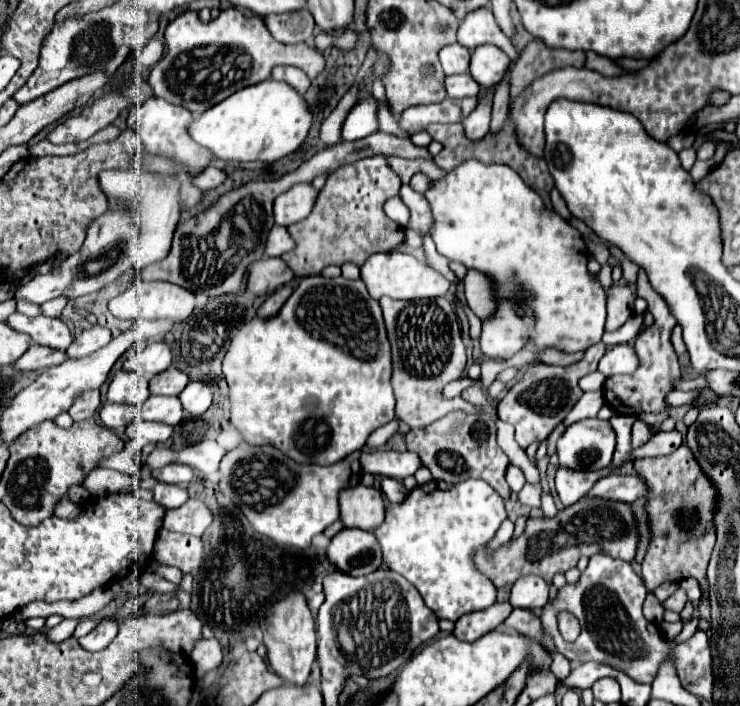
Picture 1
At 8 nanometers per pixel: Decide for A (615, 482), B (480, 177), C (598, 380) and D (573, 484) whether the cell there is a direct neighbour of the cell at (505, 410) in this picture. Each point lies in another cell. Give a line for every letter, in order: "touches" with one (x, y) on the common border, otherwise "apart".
A: apart
B: touches (593, 345)
C: touches (581, 378)
D: apart

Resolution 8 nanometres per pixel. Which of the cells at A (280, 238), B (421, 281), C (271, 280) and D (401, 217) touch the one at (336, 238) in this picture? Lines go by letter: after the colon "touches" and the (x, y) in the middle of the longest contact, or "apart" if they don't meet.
A: touches (293, 240)
B: touches (377, 252)
C: touches (288, 267)
D: touches (388, 216)

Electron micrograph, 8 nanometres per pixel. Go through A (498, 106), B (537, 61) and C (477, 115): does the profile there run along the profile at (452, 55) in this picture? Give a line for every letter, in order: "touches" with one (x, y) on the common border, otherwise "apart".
A: apart
B: apart
C: apart

